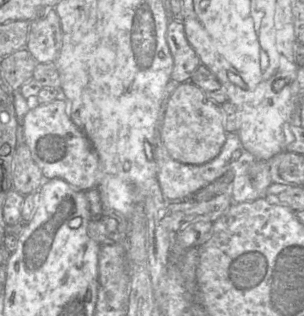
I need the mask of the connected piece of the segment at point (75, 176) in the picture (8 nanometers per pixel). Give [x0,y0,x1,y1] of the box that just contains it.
[23,91,99,191]

